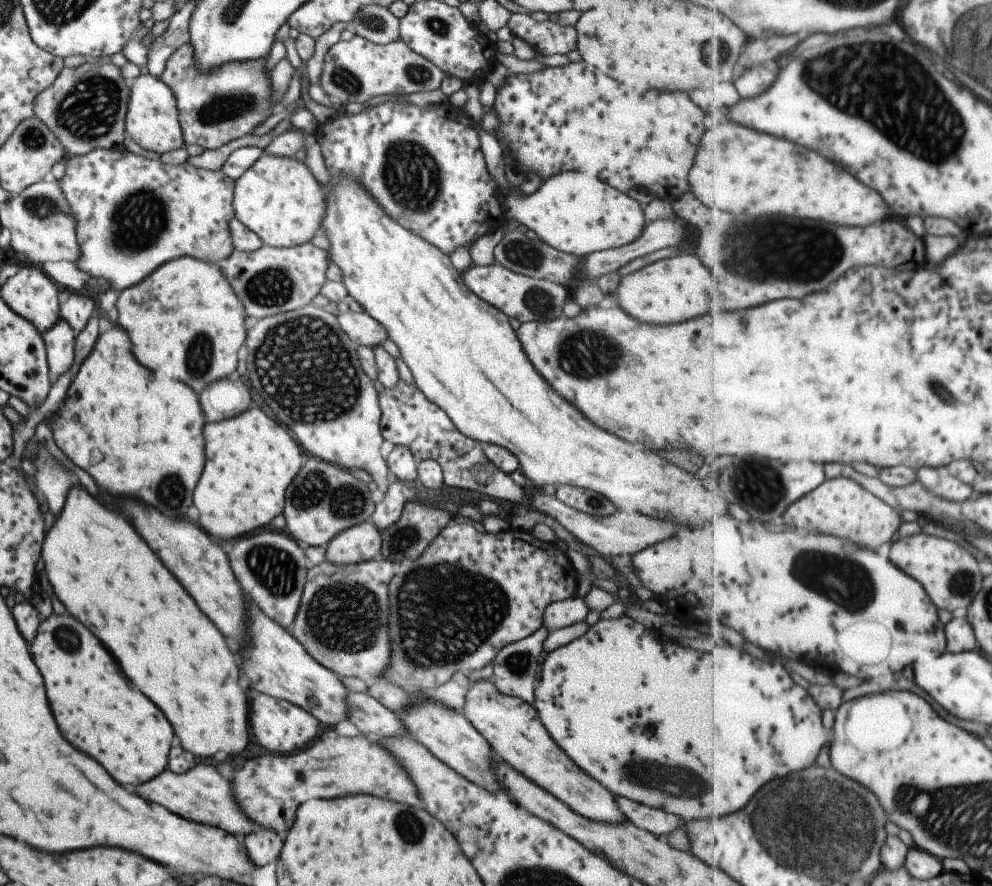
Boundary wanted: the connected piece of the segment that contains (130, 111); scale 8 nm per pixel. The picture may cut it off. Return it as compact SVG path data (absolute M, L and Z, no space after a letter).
M149 74L139 75L130 87L124 134L143 150L159 155L184 147L175 98L159 78Z

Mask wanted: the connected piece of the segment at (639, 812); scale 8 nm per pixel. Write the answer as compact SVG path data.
M613 796L613 800L617 802L617 808L631 824L635 824L637 828L647 830L651 834L667 834L675 826L681 826L680 819L676 815L669 814L664 810L641 806L637 802L629 802L627 798L617 798L617 796Z

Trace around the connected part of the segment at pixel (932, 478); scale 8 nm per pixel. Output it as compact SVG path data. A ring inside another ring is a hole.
M948 467L921 468L918 472L918 482L938 498L953 503L962 503L975 490L975 486L954 477Z

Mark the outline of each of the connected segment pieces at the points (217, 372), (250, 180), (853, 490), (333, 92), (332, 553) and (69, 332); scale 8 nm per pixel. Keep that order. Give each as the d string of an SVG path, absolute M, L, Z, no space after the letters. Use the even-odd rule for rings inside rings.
M175 258L161 264L153 274L128 287L117 295L114 308L117 310L117 324L129 334L131 350L135 362L143 364L145 370L151 370L157 378L175 378L191 386L195 392L203 390L207 384L227 378L237 364L239 348L245 338L245 316L239 298L233 294L231 286L225 282L217 264L203 262L195 258Z
M261 153L257 161L234 182L232 208L234 219L252 231L261 240L262 245L289 248L309 242L314 234L320 232L326 212L326 194L303 161Z
M835 477L827 479L820 487L793 503L793 506L785 512L785 522L787 526L845 537L858 545L875 550L897 534L903 520L897 508L877 498L876 494L858 482L849 477Z
M354 35L349 40L339 40L323 56L321 88L340 104L363 104L377 96L410 95L433 91L440 87L444 75L425 58L416 54L400 39L388 44L374 44Z
M363 522L341 530L329 540L325 560L335 566L347 566L378 558L381 538L376 526Z
M59 317L51 328L42 333L42 337L48 372L58 376L65 373L73 363L74 338L76 337L74 330Z

